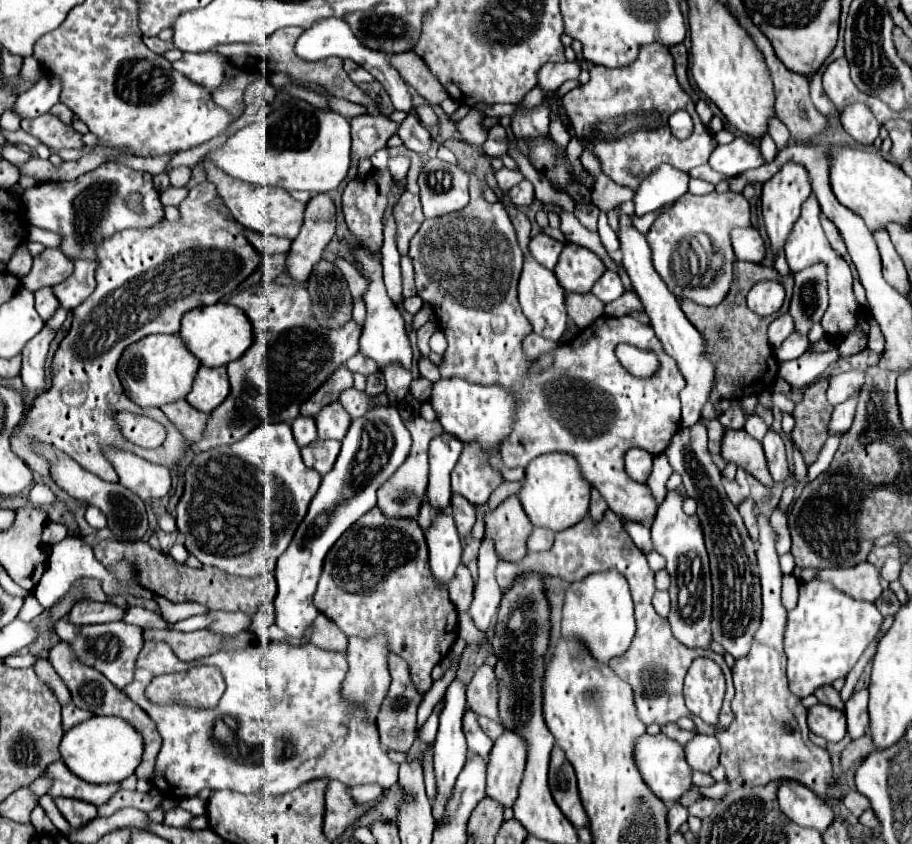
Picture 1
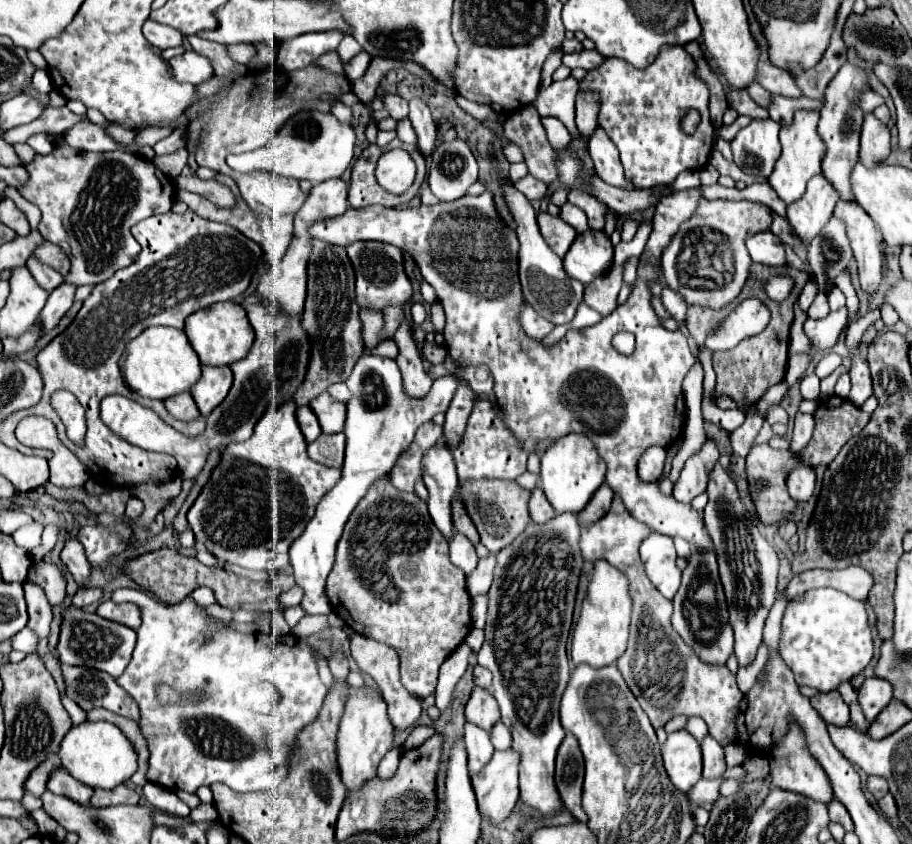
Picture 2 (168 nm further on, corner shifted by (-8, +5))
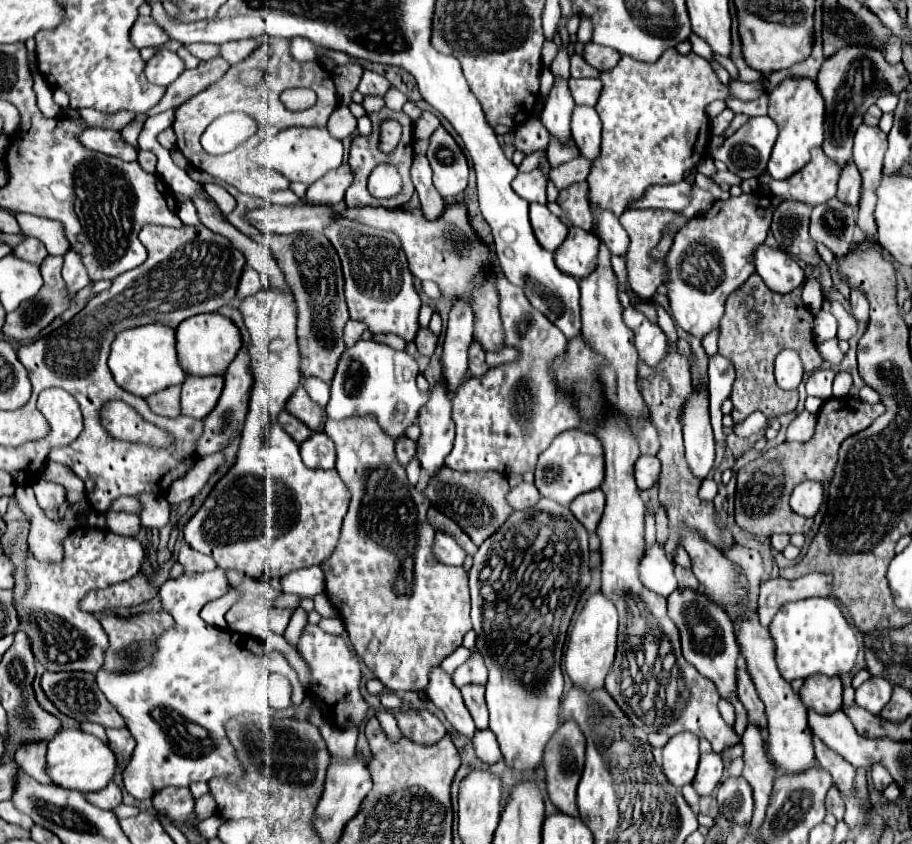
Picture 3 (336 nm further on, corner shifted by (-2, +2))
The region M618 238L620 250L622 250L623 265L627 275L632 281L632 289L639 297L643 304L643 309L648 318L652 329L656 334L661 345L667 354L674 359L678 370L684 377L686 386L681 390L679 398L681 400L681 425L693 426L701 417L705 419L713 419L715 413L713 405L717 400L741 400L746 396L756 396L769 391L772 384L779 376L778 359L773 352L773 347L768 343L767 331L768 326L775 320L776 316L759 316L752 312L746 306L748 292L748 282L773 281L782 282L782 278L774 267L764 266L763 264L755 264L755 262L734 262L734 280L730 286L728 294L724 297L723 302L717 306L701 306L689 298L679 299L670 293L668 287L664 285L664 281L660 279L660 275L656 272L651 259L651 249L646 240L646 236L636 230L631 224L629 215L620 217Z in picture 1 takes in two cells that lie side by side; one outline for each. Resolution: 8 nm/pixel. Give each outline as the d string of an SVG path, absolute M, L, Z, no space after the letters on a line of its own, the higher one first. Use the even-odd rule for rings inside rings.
M629 215L620 217L618 238L620 250L622 250L623 265L627 275L632 281L632 289L643 304L643 309L652 329L667 354L674 359L678 370L684 377L686 386L681 390L679 398L681 400L681 425L693 426L702 417L702 409L710 399L712 388L716 385L716 366L711 358L709 345L704 335L692 325L686 318L680 306L680 299L670 293L660 275L656 272L651 259L651 249L646 240L646 236L636 230L631 224Z
M734 262L734 280L723 302L717 306L701 306L689 298L680 300L680 306L686 318L692 322L704 338L707 339L711 358L716 366L716 385L710 393L710 399L702 409L702 417L713 419L713 405L717 400L741 400L746 396L756 396L769 391L779 376L778 359L773 347L768 343L768 326L776 316L759 316L746 306L748 282L773 281L782 282L774 267L755 264L755 262Z

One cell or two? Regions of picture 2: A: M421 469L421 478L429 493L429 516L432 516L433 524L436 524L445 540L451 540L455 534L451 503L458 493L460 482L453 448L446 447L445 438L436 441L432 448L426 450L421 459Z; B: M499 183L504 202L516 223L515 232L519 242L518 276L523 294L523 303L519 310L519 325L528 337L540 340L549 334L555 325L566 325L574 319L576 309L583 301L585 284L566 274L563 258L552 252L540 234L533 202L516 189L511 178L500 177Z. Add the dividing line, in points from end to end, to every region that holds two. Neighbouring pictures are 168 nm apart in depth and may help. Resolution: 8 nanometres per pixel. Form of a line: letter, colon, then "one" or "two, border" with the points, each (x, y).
A: one
B: two, border (523, 302), (527, 302), (554, 325)

